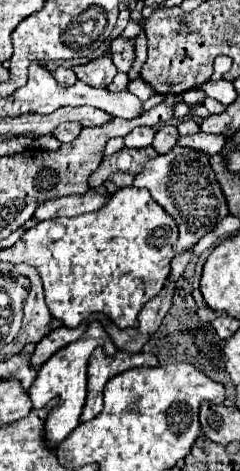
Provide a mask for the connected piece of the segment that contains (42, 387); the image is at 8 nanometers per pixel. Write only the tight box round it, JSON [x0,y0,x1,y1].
[30,322,116,448]

